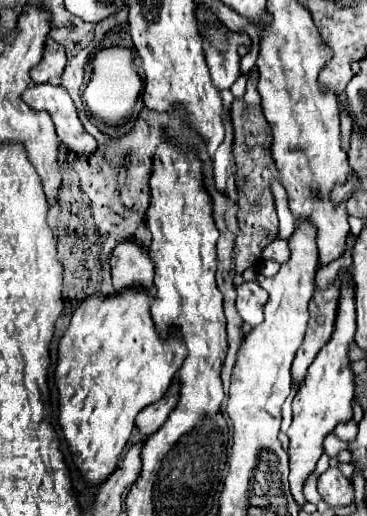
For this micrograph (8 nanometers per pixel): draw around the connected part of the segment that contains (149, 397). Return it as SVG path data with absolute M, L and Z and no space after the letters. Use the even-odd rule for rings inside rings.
M127 290L103 302L97 294L93 294L73 312L71 324L59 340L59 358L55 366L55 386L59 392L59 426L69 444L71 460L87 486L103 484L117 470L119 458L133 432L137 414L137 428L147 438L163 426L163 422L177 404L177 396L165 396L165 392L175 380L185 360L187 348L177 332L171 334L167 340L159 338L149 318L151 304L153 298L139 290Z

